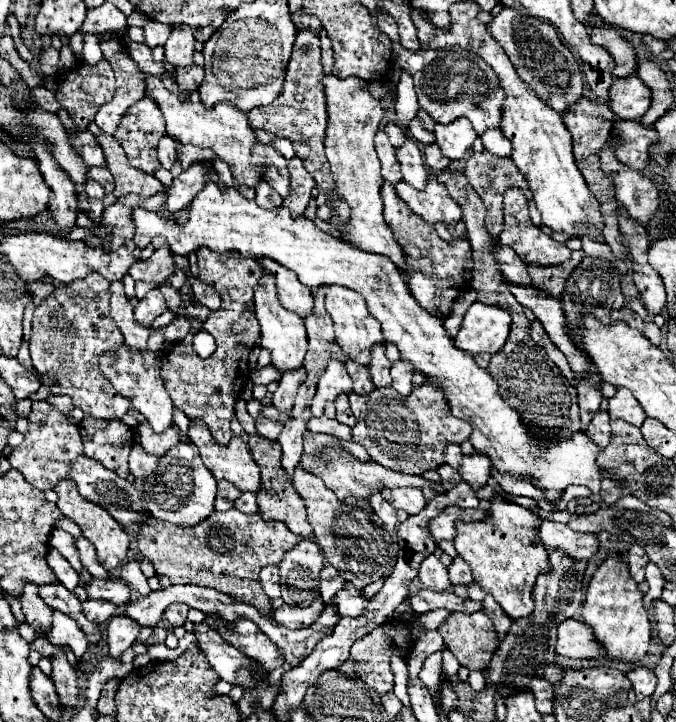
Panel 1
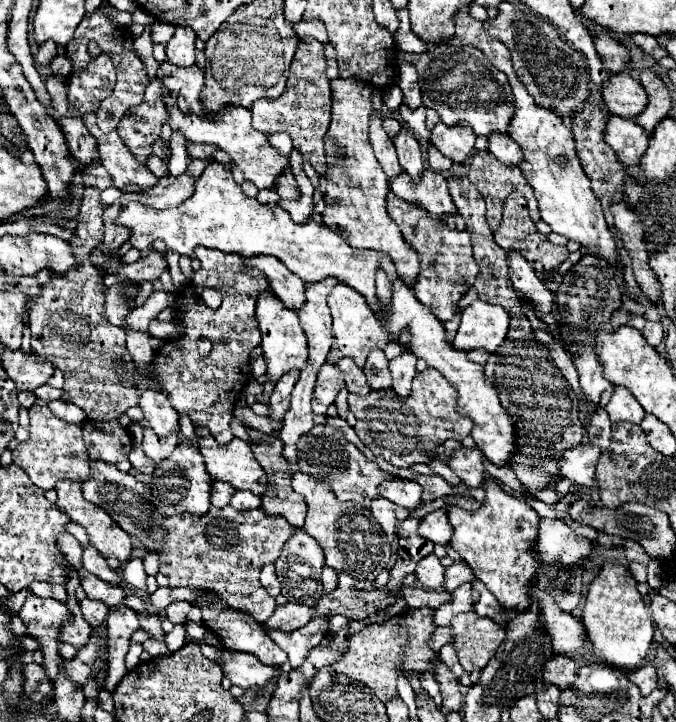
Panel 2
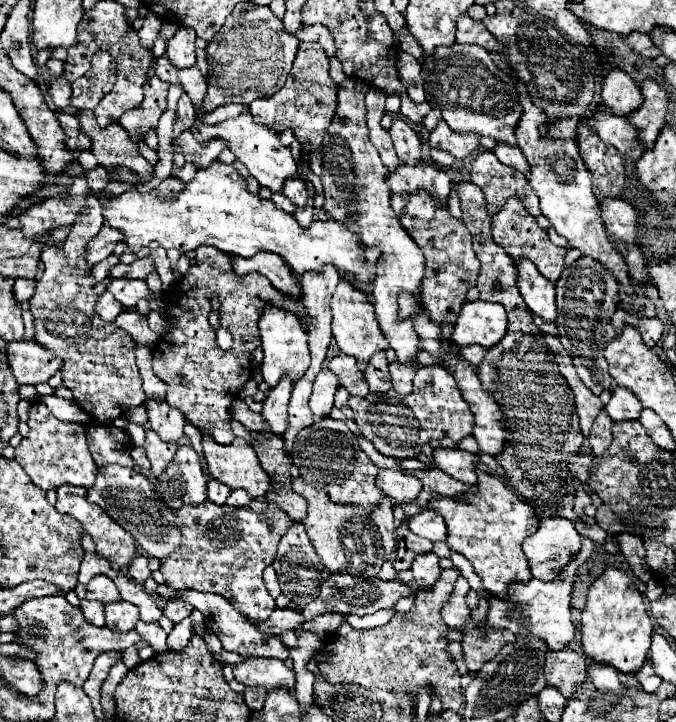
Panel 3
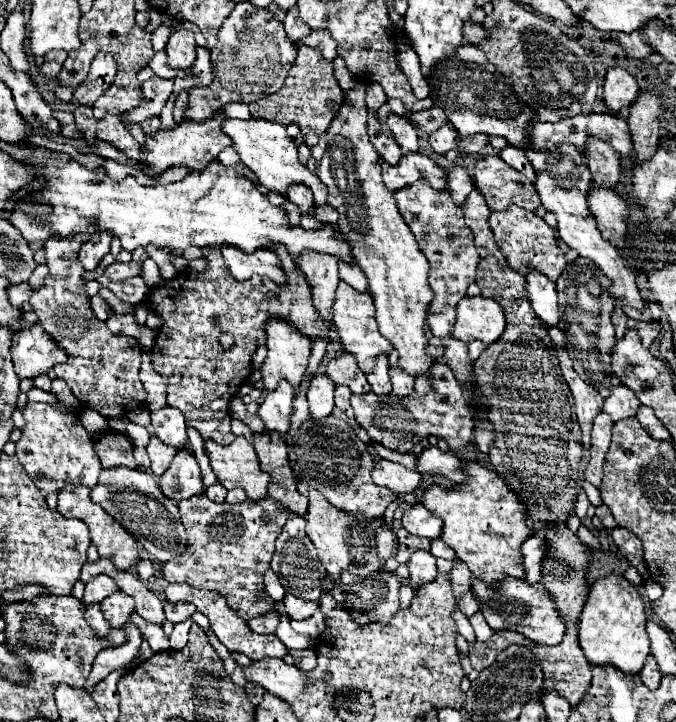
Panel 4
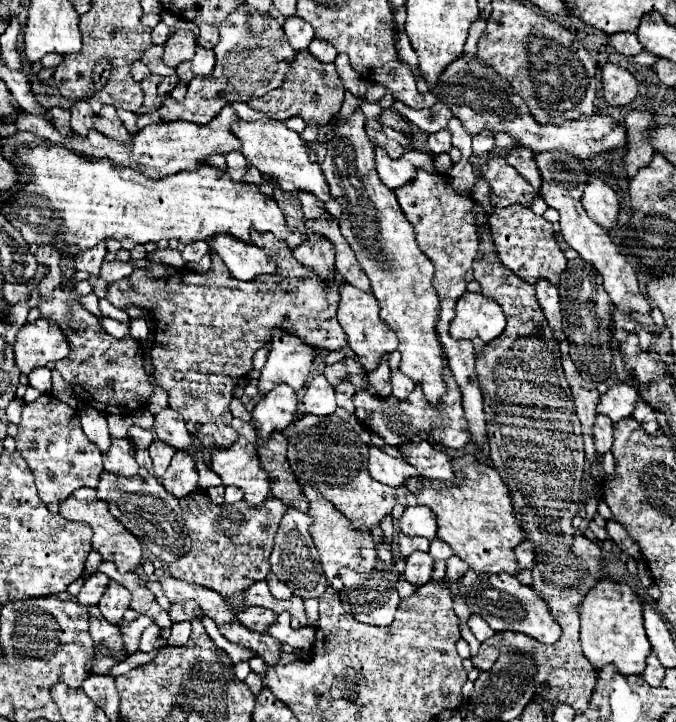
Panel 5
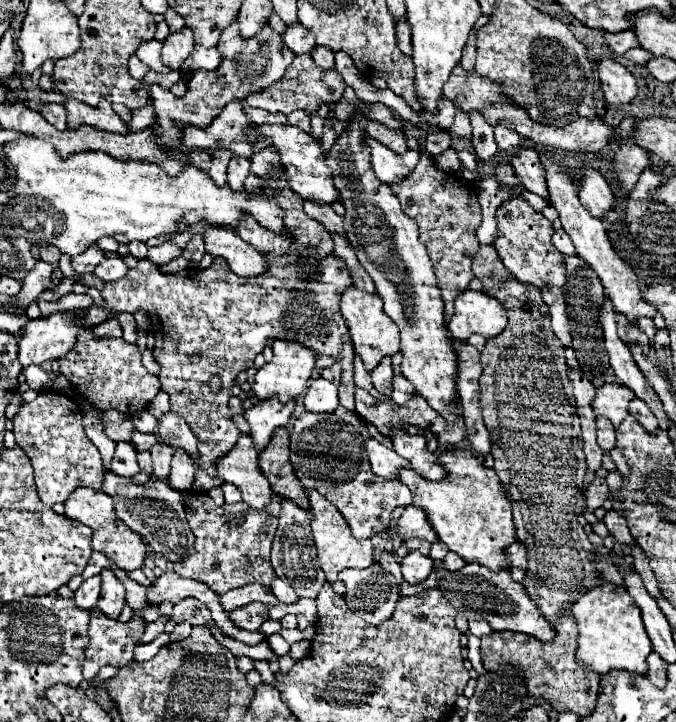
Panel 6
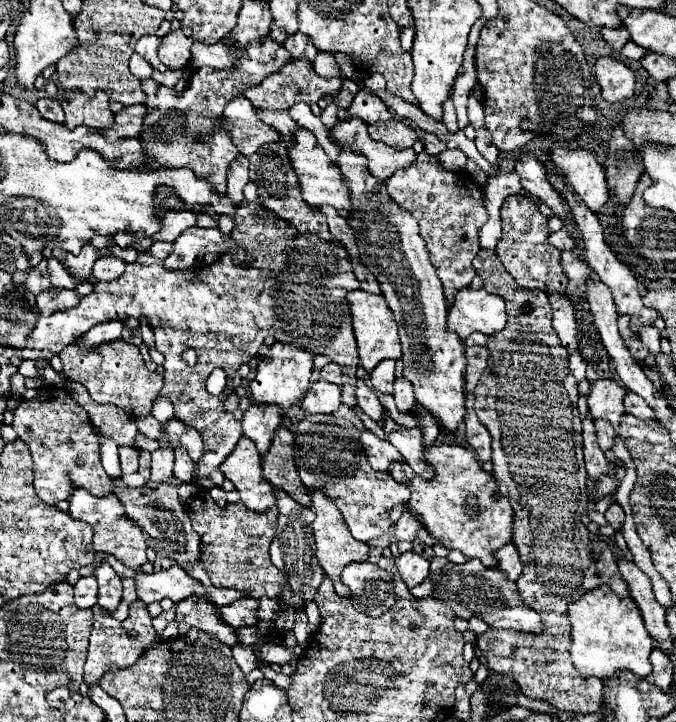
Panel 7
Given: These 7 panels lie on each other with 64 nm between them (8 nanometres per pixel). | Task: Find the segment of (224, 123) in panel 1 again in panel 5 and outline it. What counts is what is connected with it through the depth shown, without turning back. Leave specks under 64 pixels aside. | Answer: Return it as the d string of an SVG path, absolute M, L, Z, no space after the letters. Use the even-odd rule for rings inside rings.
M240 120L238 124L232 126L232 132L240 138L242 142L242 154L246 156L248 164L258 168L266 178L276 178L280 188L284 192L308 192L314 194L320 202L328 202L330 188L328 182L324 180L322 166L314 160L310 160L310 146L308 142L294 130L286 128L284 122L244 122Z

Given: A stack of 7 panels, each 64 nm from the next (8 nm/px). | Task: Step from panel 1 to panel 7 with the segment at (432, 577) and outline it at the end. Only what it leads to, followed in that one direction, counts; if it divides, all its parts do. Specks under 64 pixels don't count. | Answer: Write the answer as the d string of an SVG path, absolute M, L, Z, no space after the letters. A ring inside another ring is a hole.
M404 552L396 558L396 568L400 572L400 578L406 582L406 586L414 588L428 576L430 562L418 556L416 552Z

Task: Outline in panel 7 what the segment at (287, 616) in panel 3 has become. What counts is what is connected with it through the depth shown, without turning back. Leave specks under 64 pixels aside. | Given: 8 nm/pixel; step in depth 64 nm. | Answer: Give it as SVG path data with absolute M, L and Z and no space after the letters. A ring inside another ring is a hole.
M238 598L232 604L220 606L220 616L224 622L228 622L232 628L240 628L240 626L256 626L256 608L258 608L258 600L256 598Z

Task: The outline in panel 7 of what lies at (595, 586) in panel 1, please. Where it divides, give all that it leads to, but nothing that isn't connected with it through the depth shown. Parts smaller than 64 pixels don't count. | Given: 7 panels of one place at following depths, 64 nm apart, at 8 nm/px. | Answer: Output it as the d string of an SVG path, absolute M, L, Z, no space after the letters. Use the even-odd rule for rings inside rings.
M598 586L568 606L568 618L572 626L570 656L574 668L584 678L596 676L606 680L620 670L630 670L640 678L652 674L652 664L648 660L652 652L652 638L634 600L618 598L608 586Z

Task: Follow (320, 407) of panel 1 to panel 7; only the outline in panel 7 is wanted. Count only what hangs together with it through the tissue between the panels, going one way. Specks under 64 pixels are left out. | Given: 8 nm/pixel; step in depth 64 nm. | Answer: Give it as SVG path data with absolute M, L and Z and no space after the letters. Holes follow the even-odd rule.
M326 380L314 382L300 404L304 414L332 414L338 406L340 406L340 388Z

